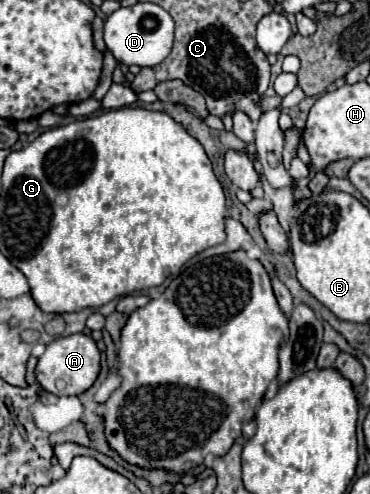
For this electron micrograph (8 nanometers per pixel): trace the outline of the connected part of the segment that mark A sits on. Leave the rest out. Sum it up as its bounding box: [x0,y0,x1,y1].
[36,334,100,396]

